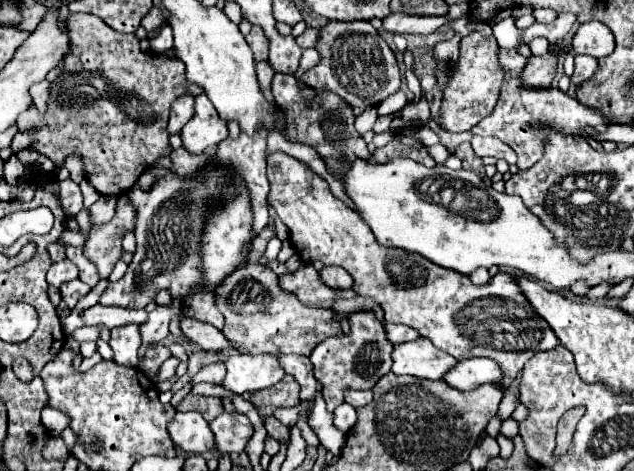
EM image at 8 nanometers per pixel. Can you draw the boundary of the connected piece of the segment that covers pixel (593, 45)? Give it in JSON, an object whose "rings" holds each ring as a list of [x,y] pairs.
{"rings":[[[599,21],[579,25],[579,29],[573,37],[573,45],[571,45],[571,51],[575,55],[591,55],[595,59],[611,55],[613,49],[615,49],[613,33],[607,25],[603,25]]]}

